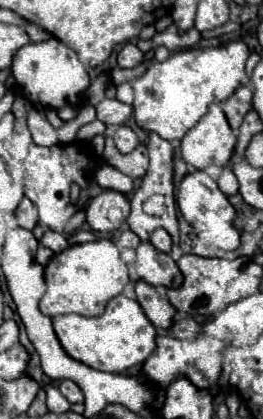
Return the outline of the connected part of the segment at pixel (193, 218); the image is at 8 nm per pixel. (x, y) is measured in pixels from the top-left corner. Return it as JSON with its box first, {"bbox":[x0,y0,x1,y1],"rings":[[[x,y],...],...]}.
{"bbox":[177,171,239,251],"rings":[[[205,171],[187,173],[181,179],[181,185],[177,189],[177,205],[183,213],[183,217],[187,219],[187,223],[193,225],[193,229],[197,231],[197,237],[203,243],[215,245],[223,251],[233,251],[239,247],[239,231],[233,227],[235,209],[231,207],[227,197],[221,193],[217,183]]]}

